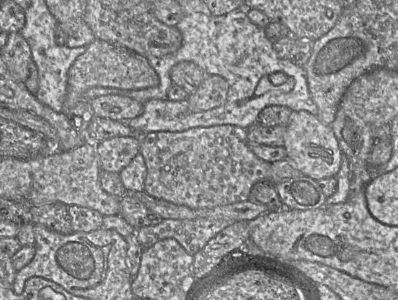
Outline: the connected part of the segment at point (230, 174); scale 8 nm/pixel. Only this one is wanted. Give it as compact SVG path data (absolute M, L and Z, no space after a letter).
M219 125L212 127L194 127L182 132L150 132L140 137L140 153L144 157L146 164L146 178L144 182L144 191L150 196L162 199L173 204L187 206L192 209L213 208L224 206L237 202L247 201L252 187L261 180L269 180L269 169L271 163L258 158L250 149L247 139L247 129L234 125Z

